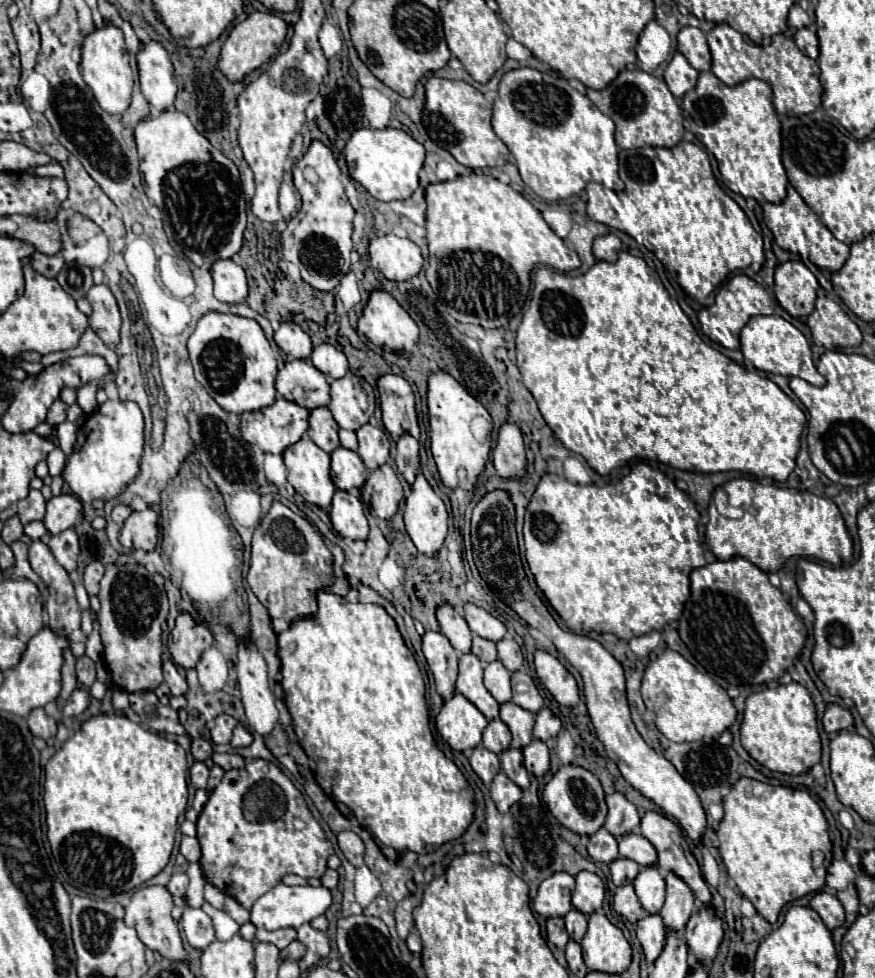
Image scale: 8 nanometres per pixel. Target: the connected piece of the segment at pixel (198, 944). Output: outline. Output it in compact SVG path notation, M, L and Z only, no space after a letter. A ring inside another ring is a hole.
M188 906L182 914L182 926L184 926L186 940L196 950L204 950L216 938L212 918L202 908L190 908Z

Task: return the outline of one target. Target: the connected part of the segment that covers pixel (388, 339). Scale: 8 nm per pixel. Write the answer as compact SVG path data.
M372 290L368 296L368 302L362 306L358 314L358 330L366 334L368 340L372 340L380 348L388 348L394 352L400 352L402 356L410 356L418 342L418 326L408 316L408 312L396 302L396 298L386 290Z

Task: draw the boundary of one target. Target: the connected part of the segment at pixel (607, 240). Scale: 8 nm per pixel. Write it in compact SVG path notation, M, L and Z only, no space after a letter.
M608 234L604 238L596 238L594 256L596 256L596 260L602 260L602 262L616 262L620 246L622 246L622 242L614 234Z

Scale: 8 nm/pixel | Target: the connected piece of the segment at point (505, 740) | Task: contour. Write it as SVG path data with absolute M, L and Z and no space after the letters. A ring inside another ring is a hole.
M500 718L490 720L484 734L482 734L482 744L488 750L492 750L494 754L500 754L500 750L506 750L510 746L510 740L512 740L510 730Z

